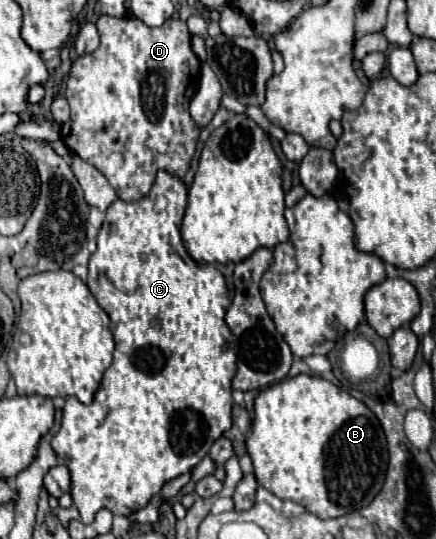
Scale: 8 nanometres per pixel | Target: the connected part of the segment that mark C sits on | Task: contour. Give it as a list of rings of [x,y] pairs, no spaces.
[[[158,171],[156,181],[150,189],[150,193],[134,203],[124,203],[122,199],[116,199],[108,211],[106,211],[106,221],[102,223],[102,229],[98,233],[98,249],[89,259],[88,267],[84,265],[76,265],[74,273],[82,279],[86,279],[86,275],[93,281],[88,283],[91,293],[96,297],[98,305],[108,313],[110,317],[110,329],[114,333],[114,341],[116,341],[116,349],[114,349],[114,361],[112,365],[106,369],[104,377],[102,377],[102,389],[106,391],[106,399],[100,399],[100,389],[94,395],[94,401],[90,405],[80,403],[76,397],[66,397],[66,405],[64,405],[64,419],[62,419],[62,429],[54,435],[52,439],[52,449],[54,453],[66,463],[66,467],[70,469],[70,477],[72,477],[72,485],[70,485],[70,495],[72,501],[76,505],[76,509],[80,511],[80,519],[82,523],[92,523],[94,515],[100,509],[108,509],[112,511],[112,515],[130,515],[138,509],[142,509],[152,495],[156,495],[162,485],[182,473],[188,473],[192,467],[196,467],[206,455],[210,445],[232,427],[232,377],[236,373],[236,351],[232,351],[232,343],[234,343],[234,335],[228,329],[228,325],[224,323],[224,313],[226,307],[230,305],[230,293],[226,285],[224,275],[220,273],[220,269],[216,265],[200,265],[196,263],[184,249],[182,237],[180,237],[180,223],[184,217],[184,209],[186,209],[186,187],[180,179],[172,177],[166,171]]]

